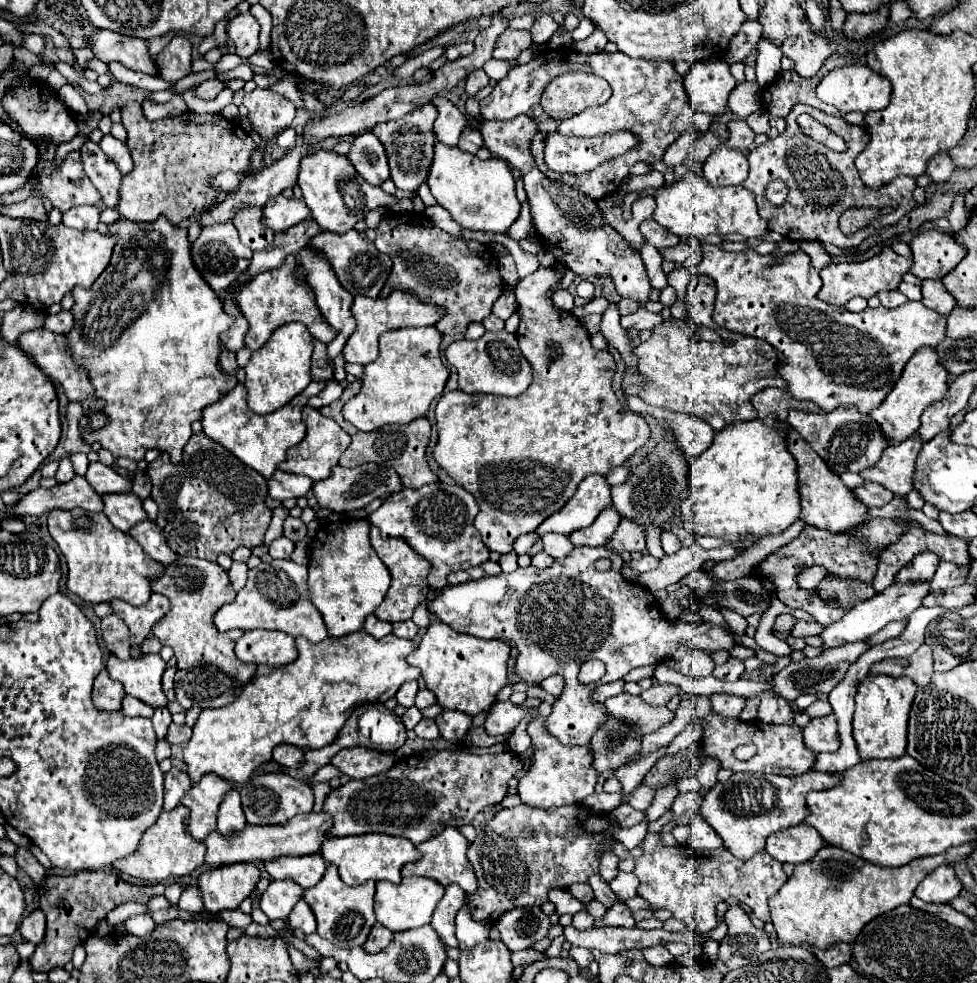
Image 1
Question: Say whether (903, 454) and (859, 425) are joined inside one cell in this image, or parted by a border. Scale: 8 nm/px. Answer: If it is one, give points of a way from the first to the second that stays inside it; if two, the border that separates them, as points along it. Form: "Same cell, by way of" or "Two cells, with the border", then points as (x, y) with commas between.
Two cells, with the border (860, 474), (880, 460), (883, 452), (890, 447), (890, 443)

